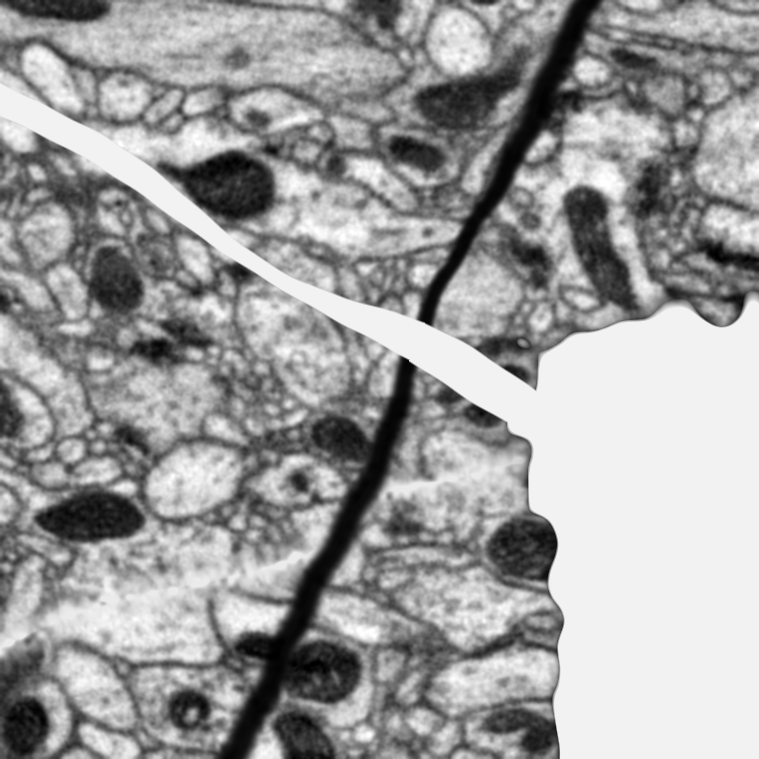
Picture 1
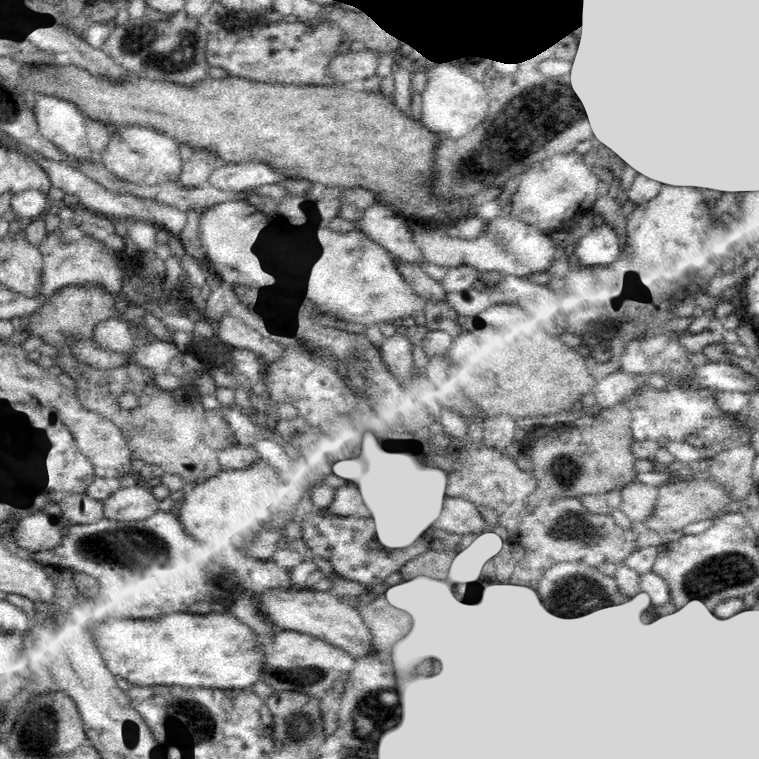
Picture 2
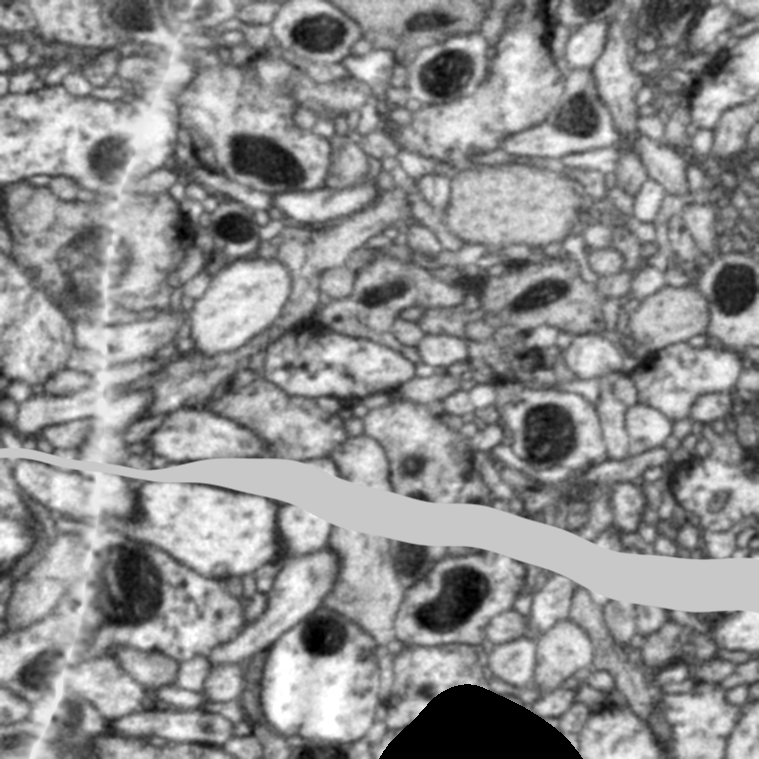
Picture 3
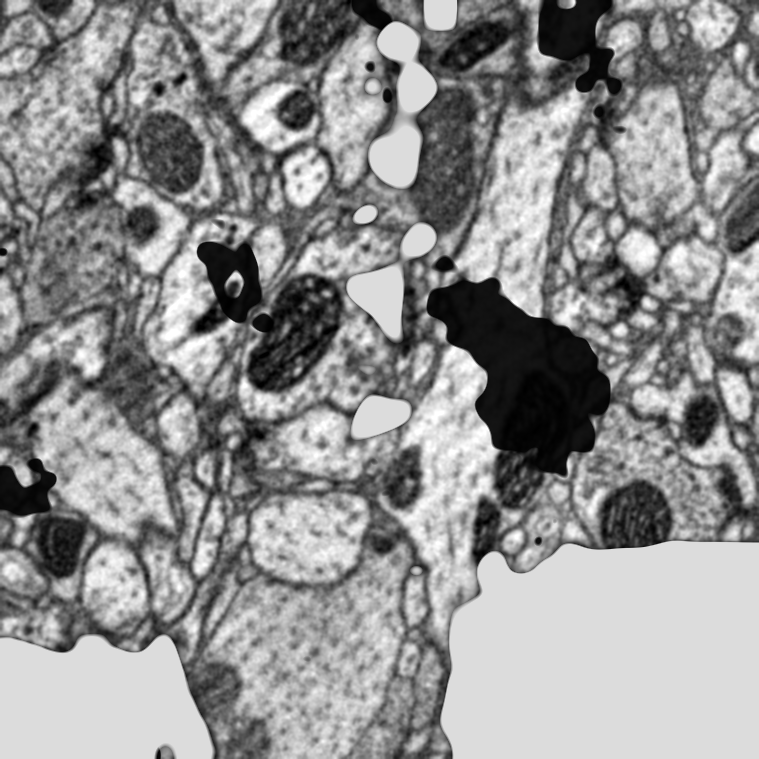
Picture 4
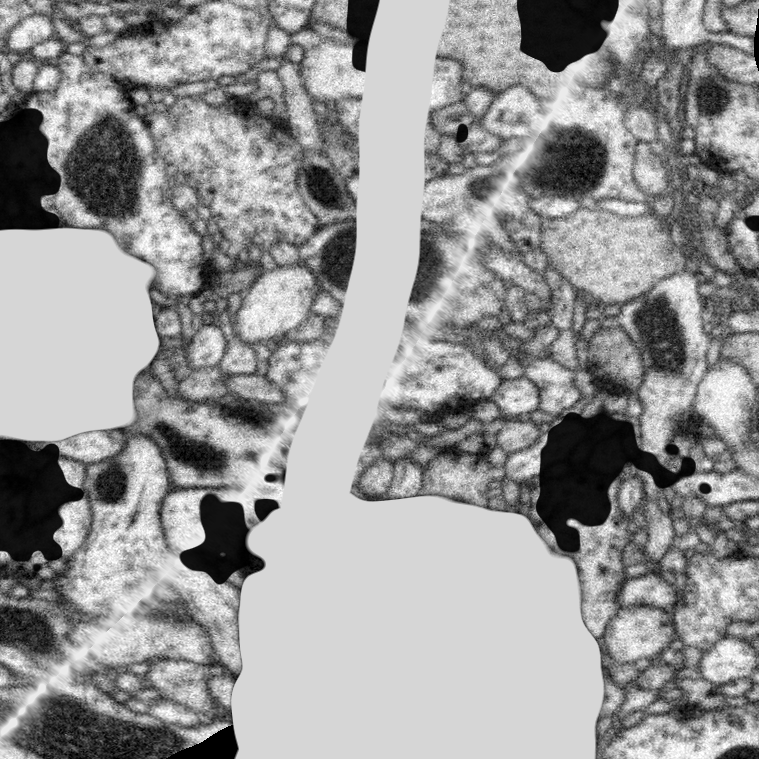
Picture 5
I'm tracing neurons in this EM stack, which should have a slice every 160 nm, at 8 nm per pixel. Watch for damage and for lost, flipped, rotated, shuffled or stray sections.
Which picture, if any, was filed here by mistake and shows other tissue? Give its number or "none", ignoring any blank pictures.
4

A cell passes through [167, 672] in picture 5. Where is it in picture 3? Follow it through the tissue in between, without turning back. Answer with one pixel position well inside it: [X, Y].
[150, 670]

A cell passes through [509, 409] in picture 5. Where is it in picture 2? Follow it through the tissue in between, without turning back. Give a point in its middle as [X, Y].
[456, 516]

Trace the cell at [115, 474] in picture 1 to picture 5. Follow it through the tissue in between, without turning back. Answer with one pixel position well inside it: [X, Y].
[207, 348]

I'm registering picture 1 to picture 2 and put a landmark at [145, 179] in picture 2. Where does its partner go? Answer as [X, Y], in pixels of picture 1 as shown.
[125, 106]

